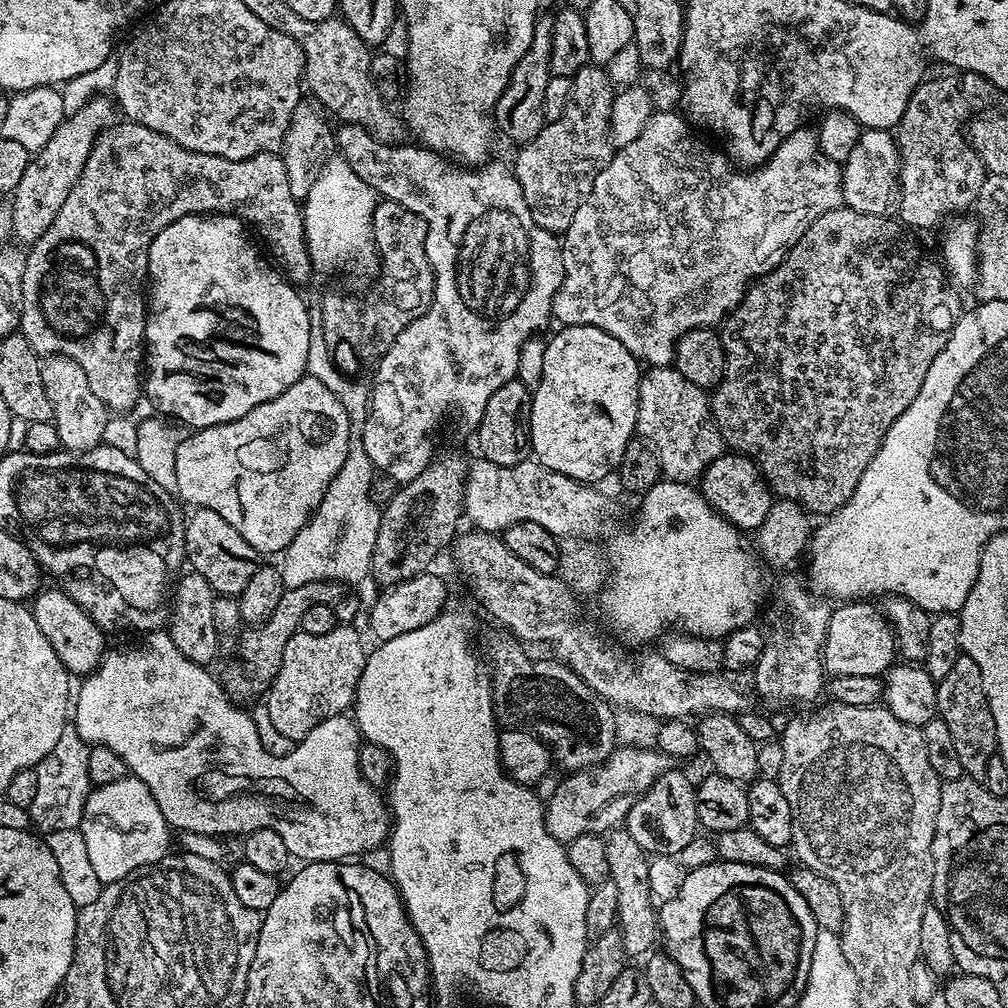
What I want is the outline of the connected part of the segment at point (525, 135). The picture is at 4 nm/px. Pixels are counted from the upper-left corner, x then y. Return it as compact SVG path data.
M537 15L534 34L530 38L530 46L526 46L526 54L518 58L518 66L510 74L510 82L506 90L496 103L494 124L500 128L516 143L516 146L529 144L546 123L544 118L544 99L546 98L546 86L553 74L550 66L550 46L554 46L554 15Z

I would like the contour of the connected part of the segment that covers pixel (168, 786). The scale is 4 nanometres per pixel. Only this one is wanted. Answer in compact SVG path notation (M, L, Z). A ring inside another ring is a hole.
M167 631L149 632L141 640L144 641L134 645L133 648L120 648L117 652L105 651L104 659L100 661L100 665L79 681L80 693L77 696L75 693L74 696L74 723L78 734L89 746L101 744L110 750L114 750L114 754L118 754L118 758L122 758L126 762L129 773L150 788L154 801L157 802L158 809L165 816L168 825L180 832L193 832L194 834L206 834L207 836L219 836L221 838L229 838L228 836L240 838L254 830L269 828L274 830L274 834L281 836L282 842L286 842L289 857L296 859L297 856L300 862L318 860L348 862L353 858L360 858L363 852L374 851L379 844L381 847L387 841L392 827L390 809L381 789L370 786L370 782L366 782L366 778L362 778L362 770L358 770L358 750L362 743L362 737L360 729L356 727L355 719L344 714L331 716L322 722L318 722L318 726L314 726L314 730L310 730L310 734L306 734L304 739L293 746L290 751L283 754L268 752L265 748L261 748L259 743L256 743L258 741L258 730L256 723L252 720L251 711L245 710L243 712L239 708L241 705L230 699L225 685L221 681L219 684L208 673L209 669L205 665L190 662L190 658L186 658L186 654L182 654L182 650L178 650L178 646L174 646L174 642L168 636Z

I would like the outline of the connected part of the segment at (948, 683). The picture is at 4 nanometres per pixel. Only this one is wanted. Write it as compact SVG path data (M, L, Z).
M962 654L958 662L954 662L950 674L938 681L936 693L936 715L950 729L950 738L954 742L954 751L962 761L964 776L969 780L983 782L986 778L986 765L990 763L990 758L998 754L998 734L994 730L994 714L990 714L990 702L986 702L986 690L982 690L982 670L978 670L978 662Z

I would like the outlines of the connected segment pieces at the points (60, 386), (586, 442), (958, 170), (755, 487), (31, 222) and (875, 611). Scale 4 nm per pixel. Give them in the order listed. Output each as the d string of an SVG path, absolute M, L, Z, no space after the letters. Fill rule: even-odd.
M50 356L40 364L40 377L46 390L46 398L50 398L51 421L58 430L60 448L69 452L85 452L97 448L104 439L110 412L98 398L98 394L90 390L86 370L82 370L78 362L65 356Z
M573 324L561 327L546 343L546 358L542 358L542 378L532 393L532 409L530 410L530 438L532 439L532 456L540 461L542 466L550 470L558 470L558 474L566 474L570 478L579 480L581 484L595 485L596 480L604 480L608 475L615 473L622 462L622 454L626 454L626 446L634 438L636 419L638 418L638 390L642 375L641 361L618 342L606 330L598 330L598 326L574 326Z
M973 72L952 76L917 84L894 129L900 152L898 216L912 230L932 228L943 216L967 213L964 211L975 205L986 175L983 162L968 142L966 125L977 114L991 109L988 107L998 97L998 89L985 76Z
M731 450L714 458L714 462L706 466L698 481L698 487L713 508L745 534L755 533L756 529L762 526L774 501L774 493L765 482L760 467L750 457L741 456Z
M107 95L87 100L77 112L65 115L50 140L29 159L26 174L22 174L22 182L18 182L10 196L12 234L21 245L31 246L38 238L42 238L42 234L46 234L58 210L62 210L66 194L74 190L74 182L78 182L78 174L82 174L82 166L86 166L86 158L90 158L94 142L105 128L114 123L117 116L117 109Z
M853 600L831 609L824 643L824 670L832 676L870 674L883 677L897 659L896 636L883 611L872 602Z

